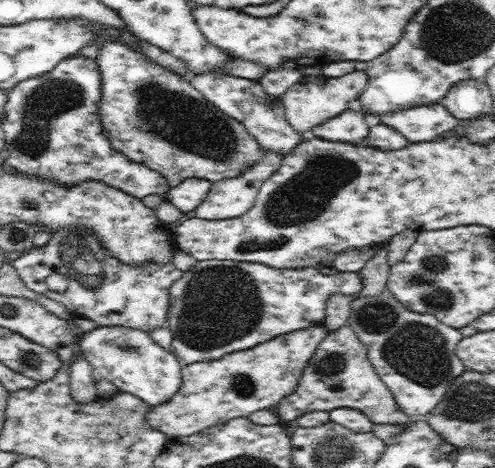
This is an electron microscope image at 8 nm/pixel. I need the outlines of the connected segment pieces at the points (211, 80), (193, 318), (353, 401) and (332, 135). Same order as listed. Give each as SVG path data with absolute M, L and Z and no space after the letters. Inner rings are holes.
M208 72L189 77L189 83L202 93L208 102L216 106L216 109L242 123L264 151L286 155L302 142L302 133L294 130L286 121L285 108L280 97L270 96L258 81L231 76L224 72Z
M197 261L188 272L172 283L169 288L167 325L172 331L173 353L182 364L218 360L224 355L249 349L271 338L294 333L325 322L326 301L331 294L360 296L363 280L356 272L324 274L316 267L272 268L259 262Z
M349 325L329 331L303 370L296 390L276 405L275 411L283 421L296 420L314 411L330 412L334 408L355 408L376 424L407 424L411 418L393 397L393 392L378 376L367 357L368 349L360 342Z
M344 110L344 113L311 128L312 132L325 141L345 142L366 145L364 139L369 128L364 112Z

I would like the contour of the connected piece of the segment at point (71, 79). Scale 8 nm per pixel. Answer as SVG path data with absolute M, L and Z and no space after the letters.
M82 55L69 57L58 63L51 72L20 82L14 89L10 89L7 92L5 117L2 122L8 154L6 162L20 174L52 180L56 186L60 184L64 188L72 188L82 182L104 182L137 199L157 194L166 200L170 187L162 175L112 148L108 133L100 123L101 90L101 73L96 60Z

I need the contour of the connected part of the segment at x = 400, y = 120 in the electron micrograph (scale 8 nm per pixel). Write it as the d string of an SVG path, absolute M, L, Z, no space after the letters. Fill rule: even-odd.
M441 104L414 106L408 110L388 112L380 116L380 123L400 132L410 143L434 141L458 131L462 122L454 118Z

